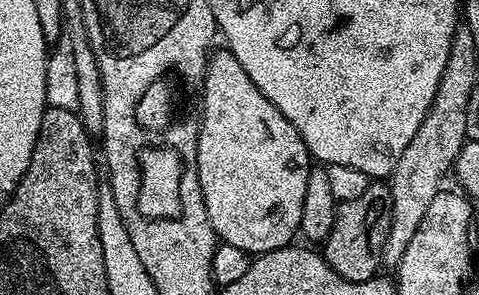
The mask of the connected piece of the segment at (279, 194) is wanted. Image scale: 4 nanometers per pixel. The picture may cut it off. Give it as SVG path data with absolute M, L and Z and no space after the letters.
M227 48L218 50L211 55L208 61L208 67L202 81L202 89L198 94L200 131L198 132L198 140L196 141L196 171L198 172L198 180L202 188L202 196L206 204L208 219L214 228L217 239L221 243L229 242L230 244L234 244L234 248L242 248L250 256L259 256L271 250L287 246L295 239L292 237L297 237L300 221L302 220L302 200L306 200L306 180L308 179L310 169L310 155L306 144L302 140L302 136L294 128L294 124L290 124L290 120L286 120L286 116L282 116L282 112L278 112L278 108L274 108L274 104L259 90L254 84L254 80L250 80L250 76L246 76L246 68L242 68L242 64L238 64L238 60L231 50Z

